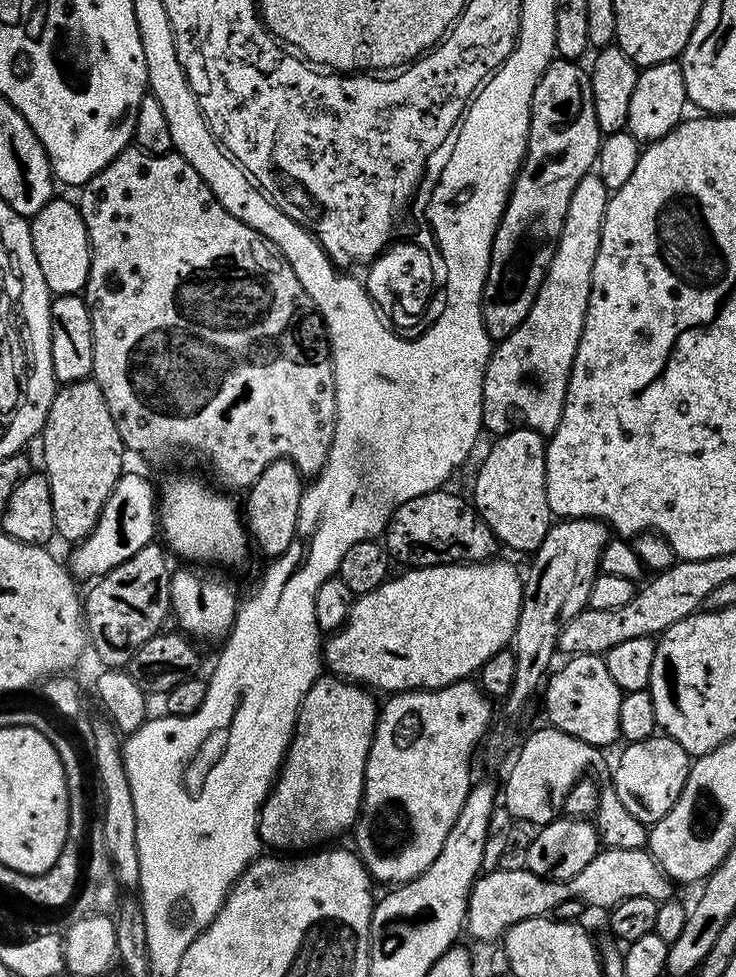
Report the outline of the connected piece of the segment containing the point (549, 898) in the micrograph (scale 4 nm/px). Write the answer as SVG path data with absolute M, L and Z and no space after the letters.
M605 847L603 850L596 853L594 858L590 858L588 865L584 867L578 874L573 876L568 876L567 878L561 878L558 880L543 880L538 874L529 872L527 868L523 866L517 866L517 868L508 868L509 866L501 867L499 870L488 870L483 873L477 879L475 886L472 888L472 893L468 895L468 919L466 921L466 932L467 935L472 935L476 940L496 940L499 941L503 937L504 932L510 926L514 926L514 922L522 922L522 918L534 918L535 916L543 916L545 914L551 913L556 907L562 903L564 900L581 900L585 905L591 906L593 904L596 908L604 908L603 910L612 909L615 904L622 902L626 898L654 898L657 902L663 902L665 900L673 899L674 888L673 881L668 879L668 876L660 869L660 863L652 857L652 853L645 850L643 847L639 848L610 848Z

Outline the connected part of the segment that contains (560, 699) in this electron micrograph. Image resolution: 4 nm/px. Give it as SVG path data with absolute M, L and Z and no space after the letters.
M573 656L563 662L560 669L557 667L547 677L542 688L547 723L597 750L619 741L618 710L622 706L622 693L610 670L606 670L603 656Z

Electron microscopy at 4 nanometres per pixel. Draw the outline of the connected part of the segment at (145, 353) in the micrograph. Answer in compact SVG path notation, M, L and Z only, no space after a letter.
M135 146L123 148L118 154L118 158L114 158L114 162L110 162L101 172L94 174L94 178L87 180L79 189L79 192L80 213L86 222L88 241L92 247L90 274L82 293L84 299L88 302L92 333L94 334L94 366L92 367L91 379L96 380L98 386L102 386L102 395L106 398L106 406L110 406L110 414L114 414L114 426L118 426L125 449L129 453L137 452L138 455L145 456L148 460L164 460L171 454L172 448L176 452L201 452L212 463L217 478L225 484L221 485L228 490L233 490L232 488L241 488L241 490L251 488L252 483L258 478L258 474L262 474L262 470L266 470L266 466L270 466L270 462L275 460L289 460L300 471L301 476L305 478L315 477L316 473L324 468L324 463L328 461L328 451L332 445L336 423L336 387L334 386L334 374L332 373L332 349L328 343L328 330L324 327L324 320L320 317L320 311L314 306L310 294L306 294L302 282L298 282L298 274L294 274L290 262L286 262L280 247L267 240L262 234L258 234L258 230L246 226L246 222L234 218L234 214L230 214L230 210L226 210L226 206L222 206L222 202L218 202L218 198L210 190L210 186L206 186L206 182L198 174L198 170L194 170L194 166L190 166L190 162L186 162L186 158L182 158L180 153L175 150L161 156L155 156L149 152L143 152Z

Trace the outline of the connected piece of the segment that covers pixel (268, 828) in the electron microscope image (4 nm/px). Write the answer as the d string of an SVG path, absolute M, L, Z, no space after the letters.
M322 674L310 686L306 698L302 698L300 711L296 713L296 730L288 744L288 753L280 765L271 792L260 808L260 839L272 850L300 850L303 844L320 846L331 836L340 836L355 825L364 797L366 758L370 754L372 739L376 733L378 700L367 687L331 674Z

